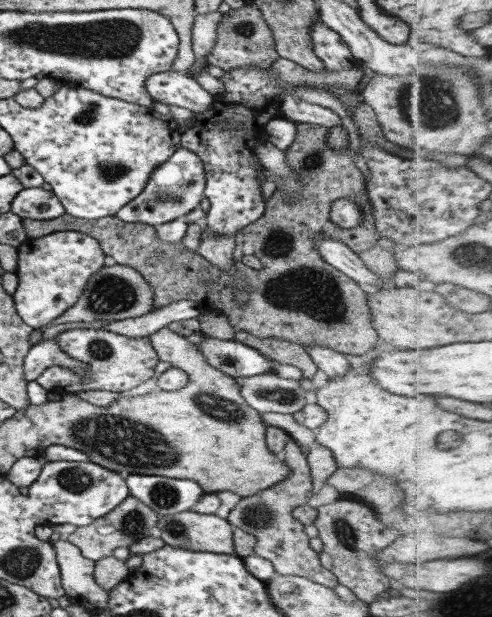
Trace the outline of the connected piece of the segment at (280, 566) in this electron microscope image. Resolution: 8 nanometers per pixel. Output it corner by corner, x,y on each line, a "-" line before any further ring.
290,439
286,440
280,457
289,470
287,477
252,496
240,497
240,501
225,520
234,529
250,533
255,537
253,553
268,559
276,574
305,577
318,585
333,589
338,584
337,580
330,571
320,565
318,553
309,546
309,538
302,531
303,525
291,517
292,509
305,505
312,495
306,456
301,453
296,442

